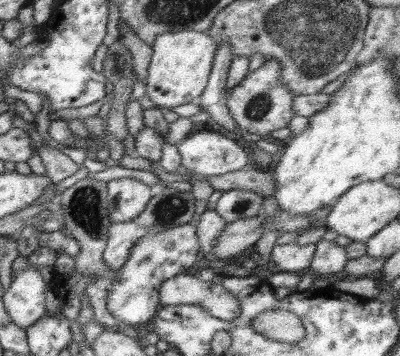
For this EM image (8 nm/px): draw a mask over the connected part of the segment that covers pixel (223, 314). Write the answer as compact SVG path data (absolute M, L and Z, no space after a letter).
M185 273L166 279L161 284L159 299L161 306L199 305L225 321L233 321L241 313L239 300L223 285Z

